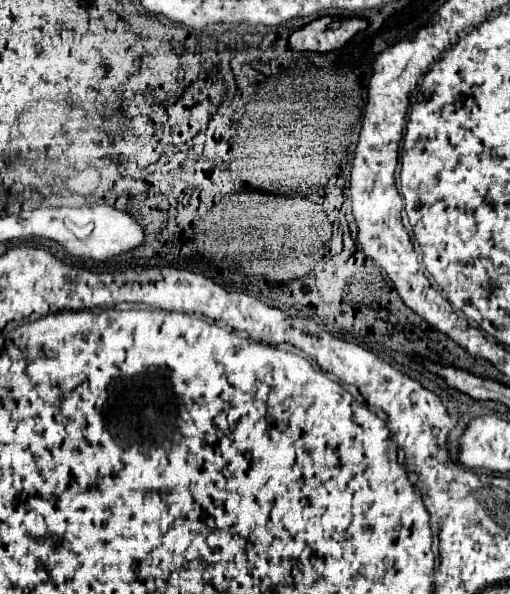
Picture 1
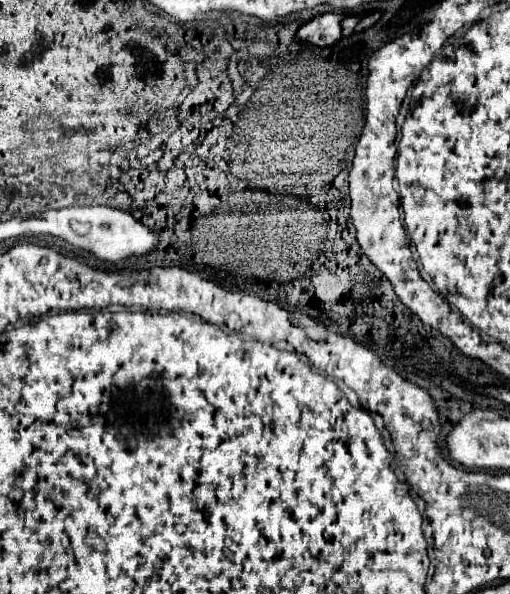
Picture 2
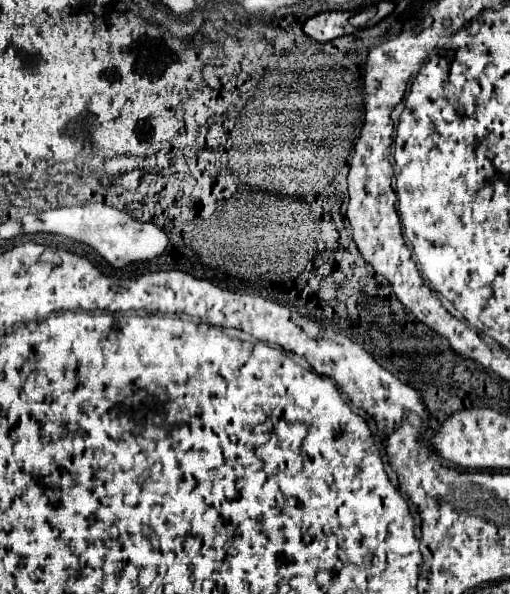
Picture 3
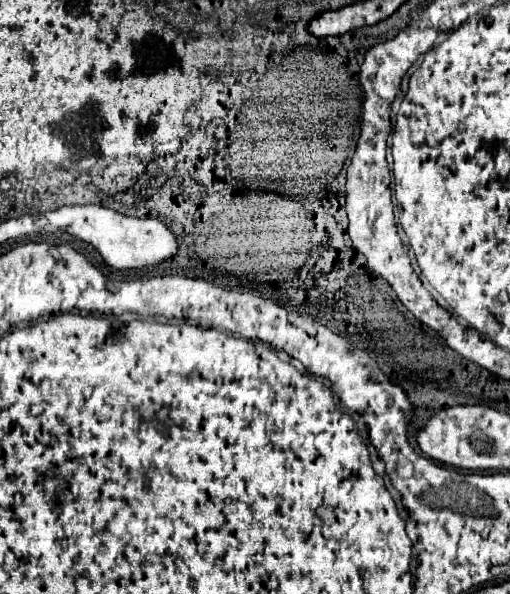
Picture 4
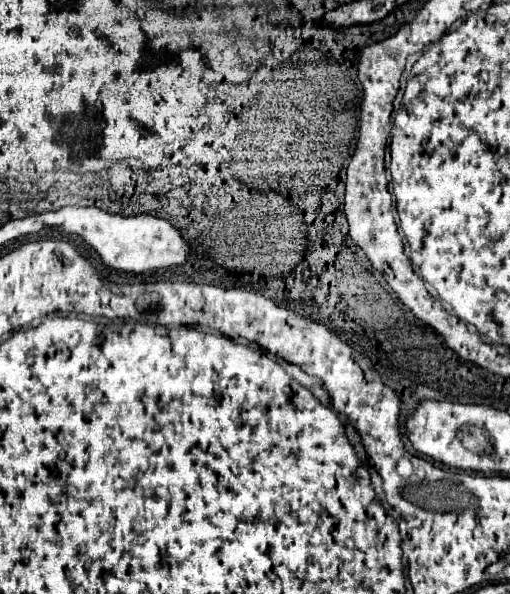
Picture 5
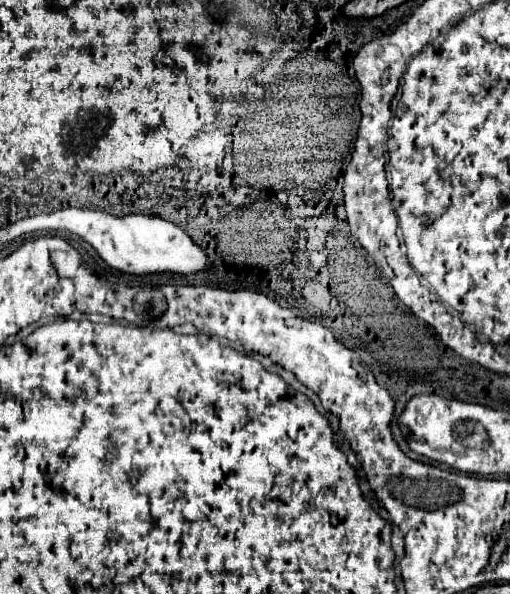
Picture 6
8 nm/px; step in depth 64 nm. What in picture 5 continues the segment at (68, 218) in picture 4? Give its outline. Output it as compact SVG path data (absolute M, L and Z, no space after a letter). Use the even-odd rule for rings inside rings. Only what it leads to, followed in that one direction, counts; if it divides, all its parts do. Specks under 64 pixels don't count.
M64 206L56 212L48 212L44 218L38 216L34 230L42 230L42 226L58 228L70 234L78 234L84 238L86 244L90 244L104 260L106 266L122 270L122 272L146 272L146 270L160 270L174 264L184 264L188 256L188 244L182 240L180 232L162 218L156 216L118 216L104 212L96 206Z

